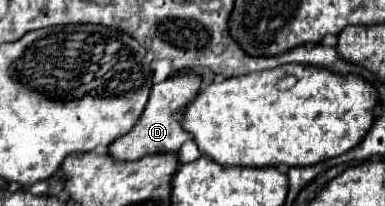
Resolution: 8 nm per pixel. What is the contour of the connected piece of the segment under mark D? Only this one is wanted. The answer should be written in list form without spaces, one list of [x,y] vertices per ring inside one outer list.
[[[176,75],[176,77],[170,77],[170,79],[154,85],[150,91],[150,99],[144,107],[144,113],[140,115],[136,125],[124,137],[116,139],[108,147],[108,155],[112,159],[134,161],[134,159],[142,159],[142,157],[154,155],[154,153],[176,153],[182,147],[182,143],[192,139],[192,135],[188,131],[184,131],[178,121],[182,119],[184,107],[198,93],[200,85],[202,85],[202,81],[196,75]]]

